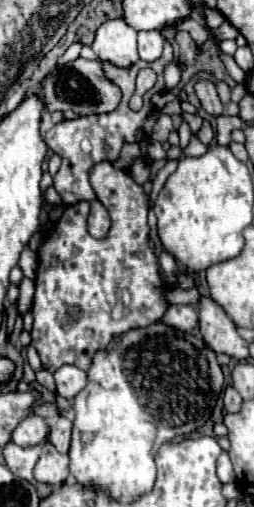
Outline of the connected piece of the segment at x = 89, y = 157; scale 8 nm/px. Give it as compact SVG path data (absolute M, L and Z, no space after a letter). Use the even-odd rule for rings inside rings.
M165 38L165 48L163 48L163 54L159 60L155 62L143 62L143 60L137 60L137 64L131 64L129 68L113 68L113 64L101 64L105 76L117 84L123 92L121 96L121 104L117 110L105 114L105 116L77 116L75 120L63 120L59 124L55 124L53 128L49 128L45 132L45 142L49 144L49 148L61 156L61 168L59 172L53 176L53 186L55 190L61 194L63 198L63 204L75 204L75 202L81 202L81 200L87 200L89 204L95 198L95 192L91 192L91 184L89 184L89 172L95 164L107 160L107 162L115 162L119 158L119 152L121 152L121 146L123 142L135 142L137 140L137 130L143 128L145 120L149 118L149 114L153 112L153 106L151 106L151 96L157 94L157 92L163 92L165 88L165 80L163 80L163 72L165 72L165 66L173 62L173 46L171 42ZM141 68L153 68L157 72L157 84L155 88L151 88L149 92L145 92L143 96L143 108L139 112L133 112L129 108L129 98L133 96L135 92L135 78L137 78L137 72ZM103 142L109 144L109 150L105 152L103 150Z

